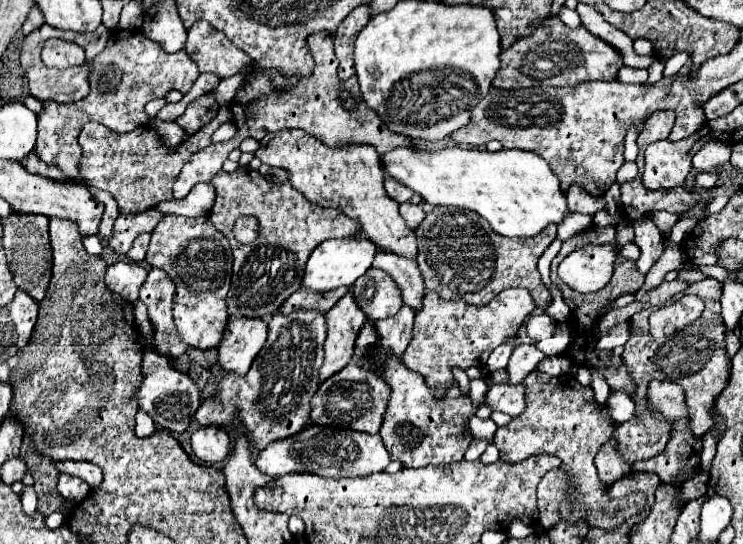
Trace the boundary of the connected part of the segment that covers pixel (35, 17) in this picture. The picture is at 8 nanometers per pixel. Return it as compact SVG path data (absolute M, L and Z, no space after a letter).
M34 6L29 12L29 16L27 16L21 32L23 32L23 36L27 36L27 34L31 34L35 28L39 28L43 24L45 24L44 15L41 14L41 10L37 6Z

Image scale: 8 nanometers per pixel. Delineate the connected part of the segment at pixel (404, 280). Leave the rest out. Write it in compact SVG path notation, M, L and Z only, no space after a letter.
M375 250L375 258L373 258L373 266L385 270L401 288L403 292L403 302L415 310L421 308L421 300L423 300L423 278L421 272L417 268L415 260L409 260L405 256L393 254L389 250Z

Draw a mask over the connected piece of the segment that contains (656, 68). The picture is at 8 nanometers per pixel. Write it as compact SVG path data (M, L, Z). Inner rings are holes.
M655 58L651 66L647 69L649 77L647 82L647 86L651 86L651 84L655 84L655 82L659 81L663 77L663 71L665 68L667 59L666 58Z

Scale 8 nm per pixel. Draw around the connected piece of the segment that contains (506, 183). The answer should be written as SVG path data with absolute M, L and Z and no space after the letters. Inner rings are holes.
M399 146L383 154L383 172L403 186L411 188L415 194L423 198L423 202L431 206L455 206L463 210L477 212L481 218L489 222L489 226L503 236L517 236L527 238L539 234L547 224L559 224L561 218L569 212L565 194L559 190L559 180L539 158L537 154L523 152L523 150L499 150L499 152L487 152L487 150L469 150L461 146L443 148L443 150L419 150L413 146Z

